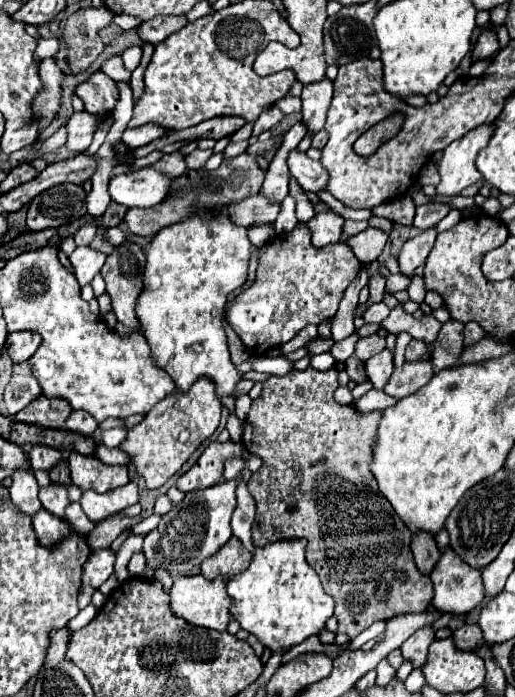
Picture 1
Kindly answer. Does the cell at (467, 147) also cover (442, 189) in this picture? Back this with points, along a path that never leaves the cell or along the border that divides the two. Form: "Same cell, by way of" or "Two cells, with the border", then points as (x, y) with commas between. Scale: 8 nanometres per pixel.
Same cell, by way of (456, 166)

